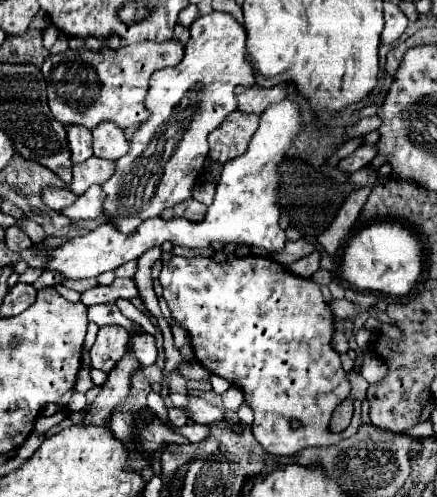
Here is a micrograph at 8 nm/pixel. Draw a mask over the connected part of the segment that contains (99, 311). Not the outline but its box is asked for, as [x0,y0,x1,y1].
[89,303,137,333]

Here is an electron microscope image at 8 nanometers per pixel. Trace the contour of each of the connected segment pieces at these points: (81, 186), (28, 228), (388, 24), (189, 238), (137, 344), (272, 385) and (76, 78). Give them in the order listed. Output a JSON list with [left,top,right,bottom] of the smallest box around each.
[[69,157,115,195],[17,217,47,245],[381,3,409,45],[47,99,299,279],[127,333,157,367],[159,257,361,455],[41,39,183,129]]

